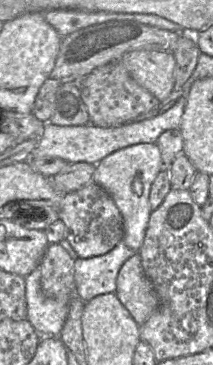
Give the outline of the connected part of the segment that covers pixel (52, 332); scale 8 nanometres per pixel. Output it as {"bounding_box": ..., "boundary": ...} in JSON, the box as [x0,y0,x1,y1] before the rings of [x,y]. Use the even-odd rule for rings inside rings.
{"bounding_box":[23,267,68,337],"boundary":[[[39,267],[23,278],[26,287],[26,319],[41,336],[59,337],[68,315],[67,304],[43,294]]]}

